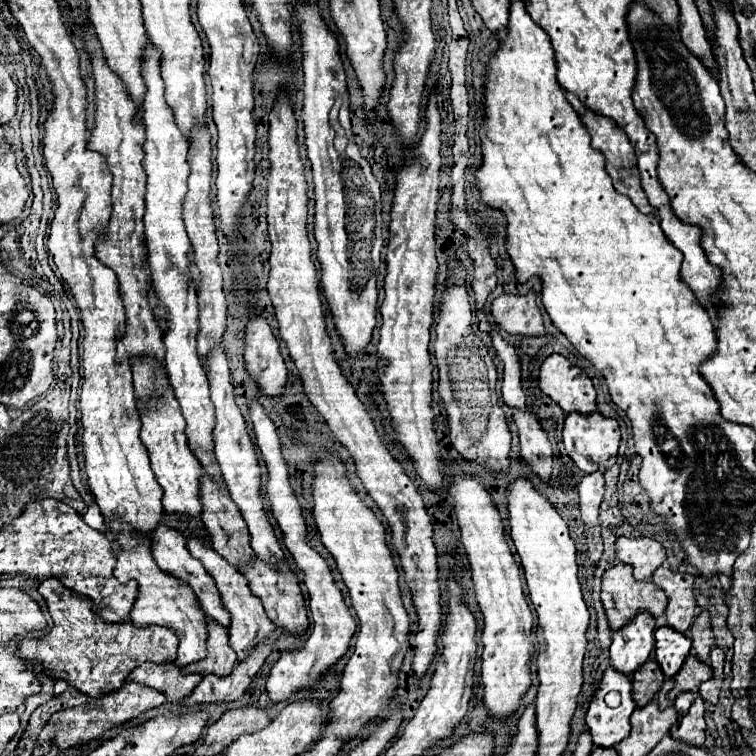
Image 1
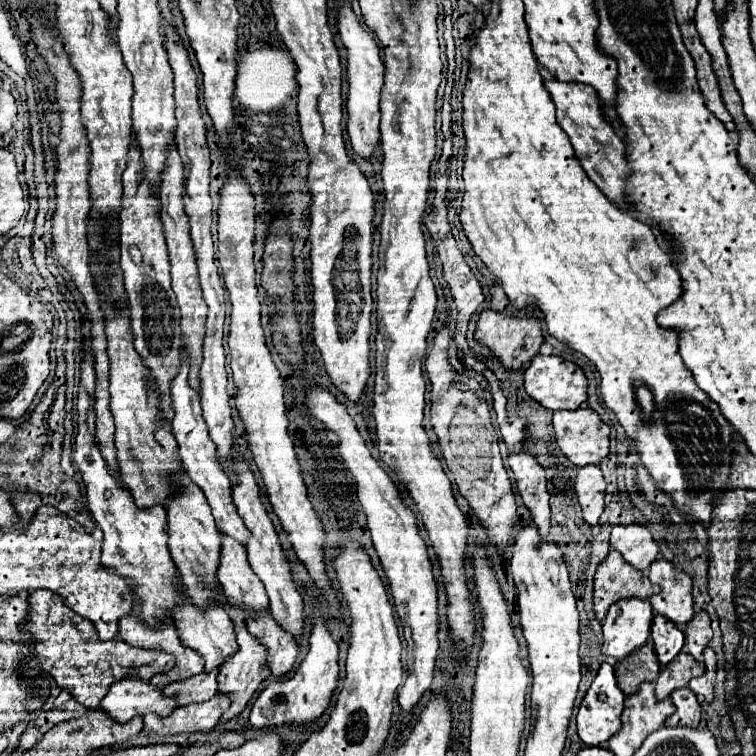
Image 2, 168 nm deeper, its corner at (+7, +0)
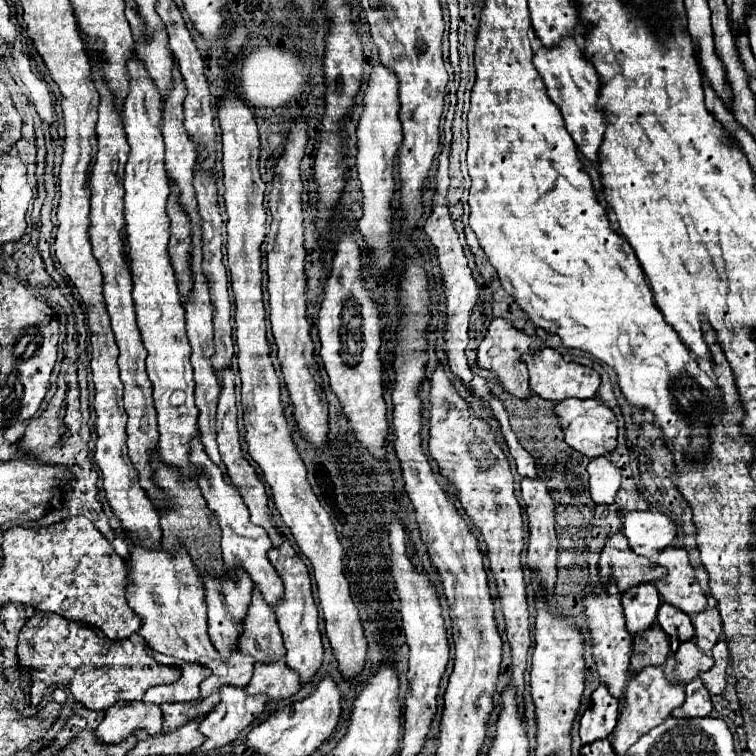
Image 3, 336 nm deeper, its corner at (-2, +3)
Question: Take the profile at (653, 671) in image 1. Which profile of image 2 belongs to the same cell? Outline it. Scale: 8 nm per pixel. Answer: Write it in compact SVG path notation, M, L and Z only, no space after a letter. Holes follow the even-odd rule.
M648 640L644 648L636 650L636 654L628 654L624 662L614 664L618 686L624 694L632 694L638 690L642 682L652 682L660 674L660 662L656 658L656 652L652 648L652 642Z

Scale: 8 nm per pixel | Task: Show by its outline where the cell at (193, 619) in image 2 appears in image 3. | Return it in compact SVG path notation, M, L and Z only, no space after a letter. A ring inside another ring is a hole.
M237 647L229 653L227 659L215 659L215 667L211 667L211 677L201 683L201 697L209 695L209 691L215 691L225 683L245 687L253 675L253 663L255 659L241 653Z

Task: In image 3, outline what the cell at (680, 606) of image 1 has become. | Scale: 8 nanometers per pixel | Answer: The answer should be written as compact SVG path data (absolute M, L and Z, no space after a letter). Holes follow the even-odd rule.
M667 547L659 555L659 565L667 569L667 577L655 583L661 599L689 617L707 609L705 593L701 591L689 555L681 547Z

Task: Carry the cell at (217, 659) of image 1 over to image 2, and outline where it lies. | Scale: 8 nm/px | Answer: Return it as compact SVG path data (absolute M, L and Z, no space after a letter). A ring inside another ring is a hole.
M212 670L212 672L202 672L198 676L182 680L182 682L172 682L172 684L164 686L162 694L166 698L176 698L176 702L178 702L176 706L188 706L192 702L206 702L218 690L216 674L218 674L218 670Z

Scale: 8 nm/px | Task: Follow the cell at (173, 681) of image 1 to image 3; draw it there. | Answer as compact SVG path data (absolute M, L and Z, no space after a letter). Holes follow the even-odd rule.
M119 701L109 711L97 727L97 737L103 743L121 743L129 733L137 729L147 729L149 735L163 731L163 711L157 703L145 701Z

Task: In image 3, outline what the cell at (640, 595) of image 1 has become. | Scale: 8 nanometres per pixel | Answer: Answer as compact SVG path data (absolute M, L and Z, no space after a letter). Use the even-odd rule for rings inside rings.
M621 533L609 535L601 551L599 573L601 583L609 585L609 579L613 579L619 593L625 593L627 589L641 583L653 583L665 577L665 569L659 565L651 565L649 559L641 559L637 553L633 553L625 535Z

